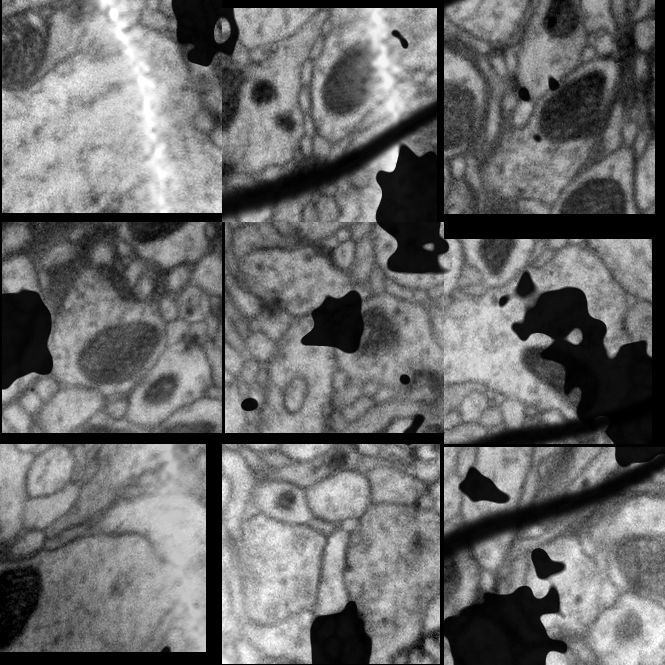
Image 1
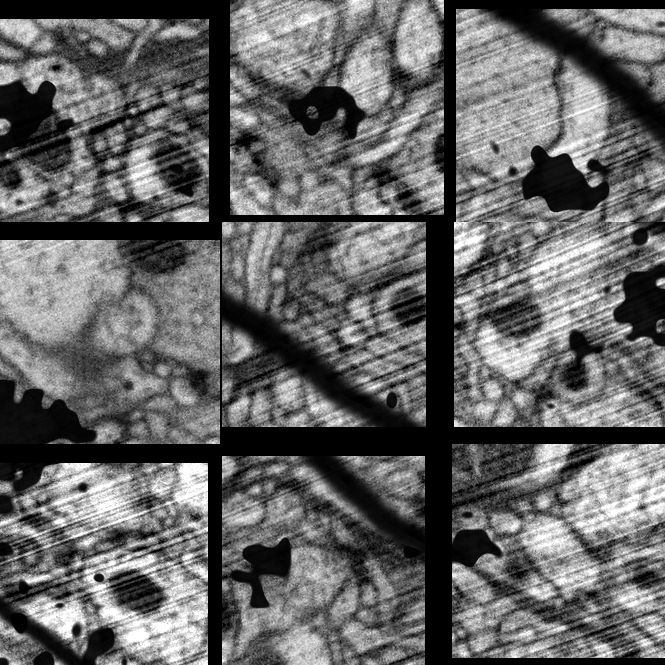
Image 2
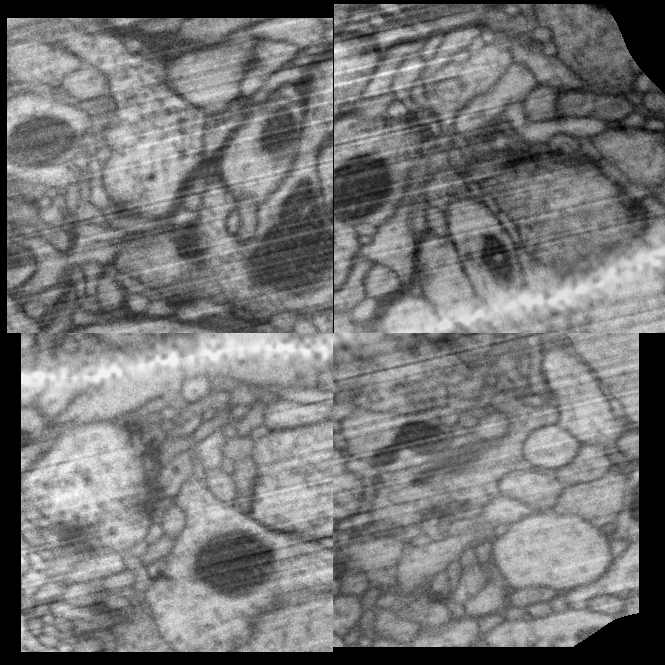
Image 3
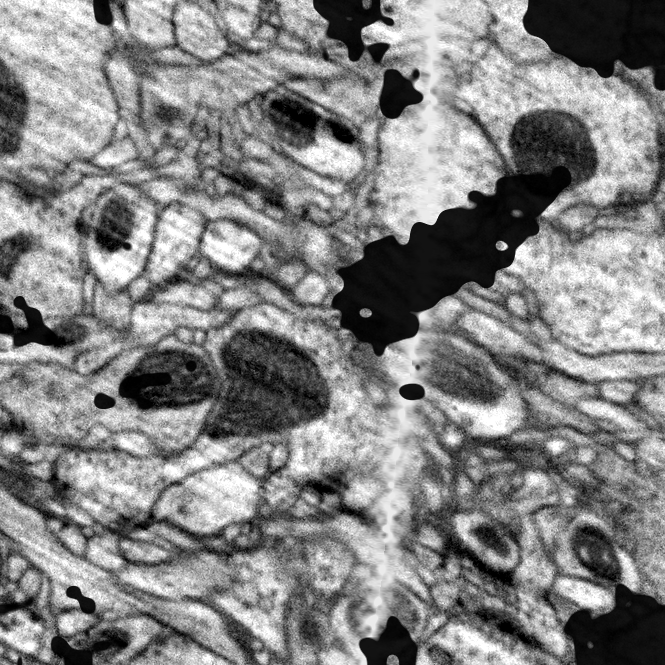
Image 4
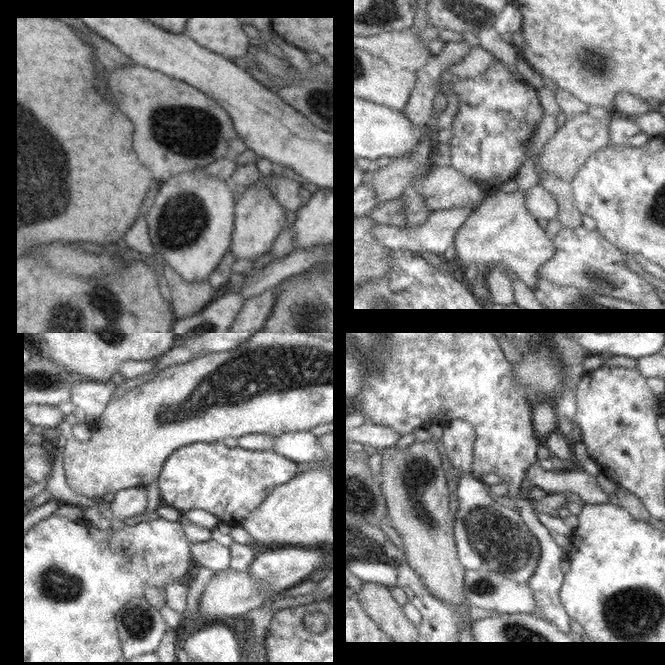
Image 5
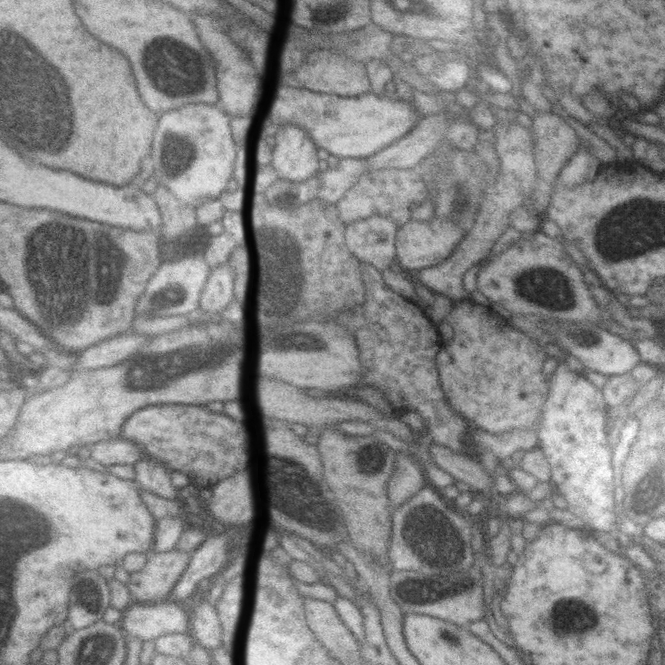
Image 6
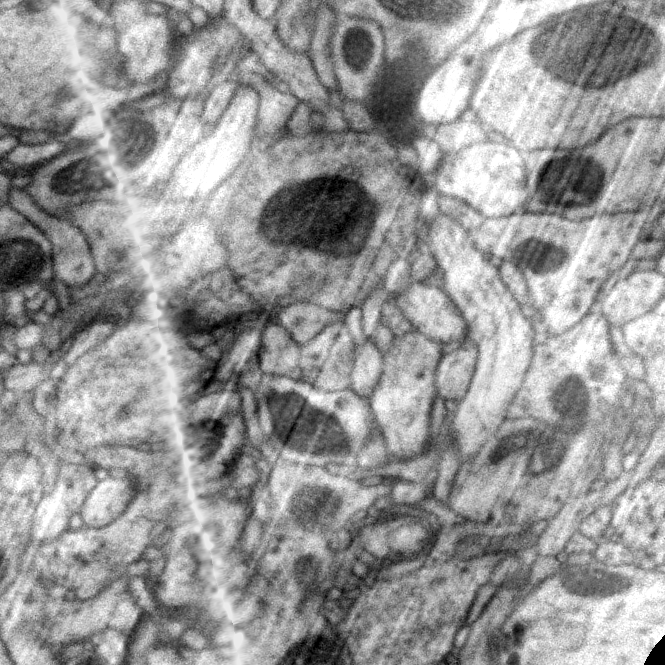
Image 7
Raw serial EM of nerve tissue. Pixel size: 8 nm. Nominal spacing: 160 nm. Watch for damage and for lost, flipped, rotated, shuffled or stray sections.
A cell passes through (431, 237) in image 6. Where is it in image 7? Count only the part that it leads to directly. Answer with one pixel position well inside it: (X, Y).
(278, 353)

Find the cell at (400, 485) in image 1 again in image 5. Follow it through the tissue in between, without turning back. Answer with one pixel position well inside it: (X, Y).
(187, 299)

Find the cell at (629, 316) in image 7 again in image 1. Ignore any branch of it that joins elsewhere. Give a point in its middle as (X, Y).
(52, 472)

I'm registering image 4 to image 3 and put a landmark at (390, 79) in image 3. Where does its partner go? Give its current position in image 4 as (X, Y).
(82, 449)

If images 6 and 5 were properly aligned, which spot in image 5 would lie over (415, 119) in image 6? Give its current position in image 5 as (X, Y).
(460, 117)

